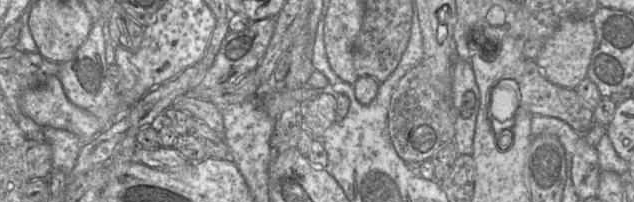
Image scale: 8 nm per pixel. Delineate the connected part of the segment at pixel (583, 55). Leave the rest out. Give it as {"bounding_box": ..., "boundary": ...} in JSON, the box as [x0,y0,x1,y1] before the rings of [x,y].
{"bounding_box":[535,19,596,89],"boundary":[[[566,19],[546,41],[535,62],[551,83],[576,89],[579,83],[587,77],[595,41],[596,35],[591,19]]]}

